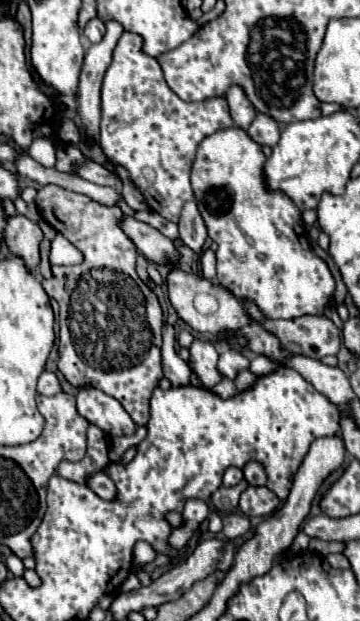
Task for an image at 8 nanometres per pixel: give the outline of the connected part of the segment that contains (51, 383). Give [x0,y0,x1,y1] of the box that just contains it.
[37,370,61,396]

